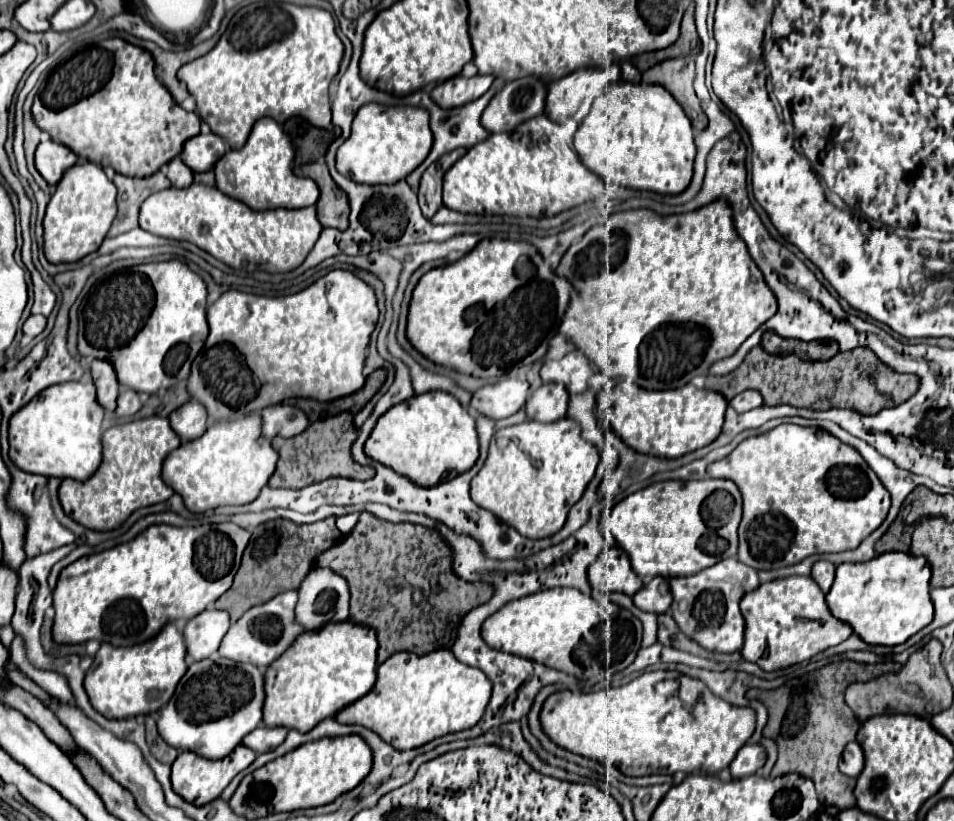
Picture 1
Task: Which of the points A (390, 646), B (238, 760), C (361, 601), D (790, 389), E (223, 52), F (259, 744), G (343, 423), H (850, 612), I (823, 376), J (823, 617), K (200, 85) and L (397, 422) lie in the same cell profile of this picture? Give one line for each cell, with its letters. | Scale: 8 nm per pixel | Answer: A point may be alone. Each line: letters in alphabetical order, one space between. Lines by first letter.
A C
B
D I
E K
F
G
H
J
L

